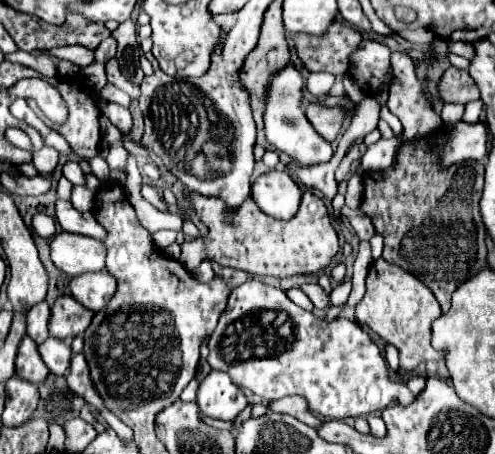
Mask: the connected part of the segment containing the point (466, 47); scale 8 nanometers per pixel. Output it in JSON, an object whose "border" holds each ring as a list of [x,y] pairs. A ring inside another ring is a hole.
{"border":[[[449,42],[449,52],[463,56],[463,58],[471,58],[473,56],[473,44],[469,44],[469,42]]]}

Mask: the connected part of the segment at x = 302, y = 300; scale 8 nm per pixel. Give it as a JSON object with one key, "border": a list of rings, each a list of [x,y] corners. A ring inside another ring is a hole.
{"border":[[[291,288],[291,290],[287,290],[287,296],[289,296],[289,300],[291,300],[291,302],[295,302],[297,306],[301,306],[301,308],[305,308],[305,310],[313,312],[311,300],[303,294],[303,290],[299,290],[299,288]]]}

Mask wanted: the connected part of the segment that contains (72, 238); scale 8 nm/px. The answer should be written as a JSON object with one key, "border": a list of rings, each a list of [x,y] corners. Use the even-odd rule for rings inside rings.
{"border":[[[59,232],[51,242],[51,260],[67,276],[103,270],[105,254],[103,242],[71,232]]]}

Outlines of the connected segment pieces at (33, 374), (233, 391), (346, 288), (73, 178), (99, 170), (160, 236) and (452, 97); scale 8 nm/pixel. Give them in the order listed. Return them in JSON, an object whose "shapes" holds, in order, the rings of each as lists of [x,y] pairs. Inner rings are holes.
{"shapes":[[[[25,336],[19,344],[19,354],[15,358],[15,374],[33,384],[39,384],[49,374],[49,368],[43,364],[37,352],[37,344],[29,336]]],[[[211,370],[211,374],[207,374],[199,384],[197,406],[203,416],[229,422],[235,420],[237,414],[247,406],[247,398],[227,374]]],[[[343,280],[341,284],[337,284],[331,292],[331,304],[333,306],[343,306],[349,298],[349,292],[351,292],[351,280]]],[[[67,162],[67,164],[63,166],[63,176],[65,176],[69,182],[73,182],[73,184],[85,184],[83,172],[81,172],[81,168],[77,166],[77,162]]],[[[101,156],[91,158],[91,160],[89,160],[89,166],[91,166],[93,174],[95,174],[99,180],[107,180],[107,176],[109,176],[109,166],[107,166],[107,162],[105,162]]],[[[159,230],[159,232],[153,234],[155,246],[159,246],[161,250],[165,250],[167,246],[171,246],[175,242],[175,236],[177,236],[177,232],[173,232],[173,230]]],[[[449,68],[445,70],[439,82],[439,94],[443,102],[467,104],[479,98],[479,88],[475,86],[475,80],[469,76],[469,72],[459,70],[459,68]]]]}

